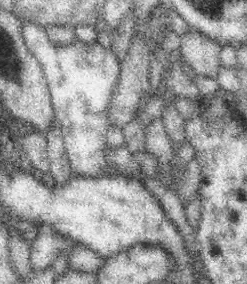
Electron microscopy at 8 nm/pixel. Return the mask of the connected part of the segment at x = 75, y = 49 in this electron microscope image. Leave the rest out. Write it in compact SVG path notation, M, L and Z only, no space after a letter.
M22 19L22 40L39 62L51 93L55 121L60 128L63 144L75 175L96 178L107 166L104 152L106 140L106 111L110 95L120 76L120 61L111 50L98 42L89 44L76 39L67 46L56 47L46 35L46 30L29 19Z

